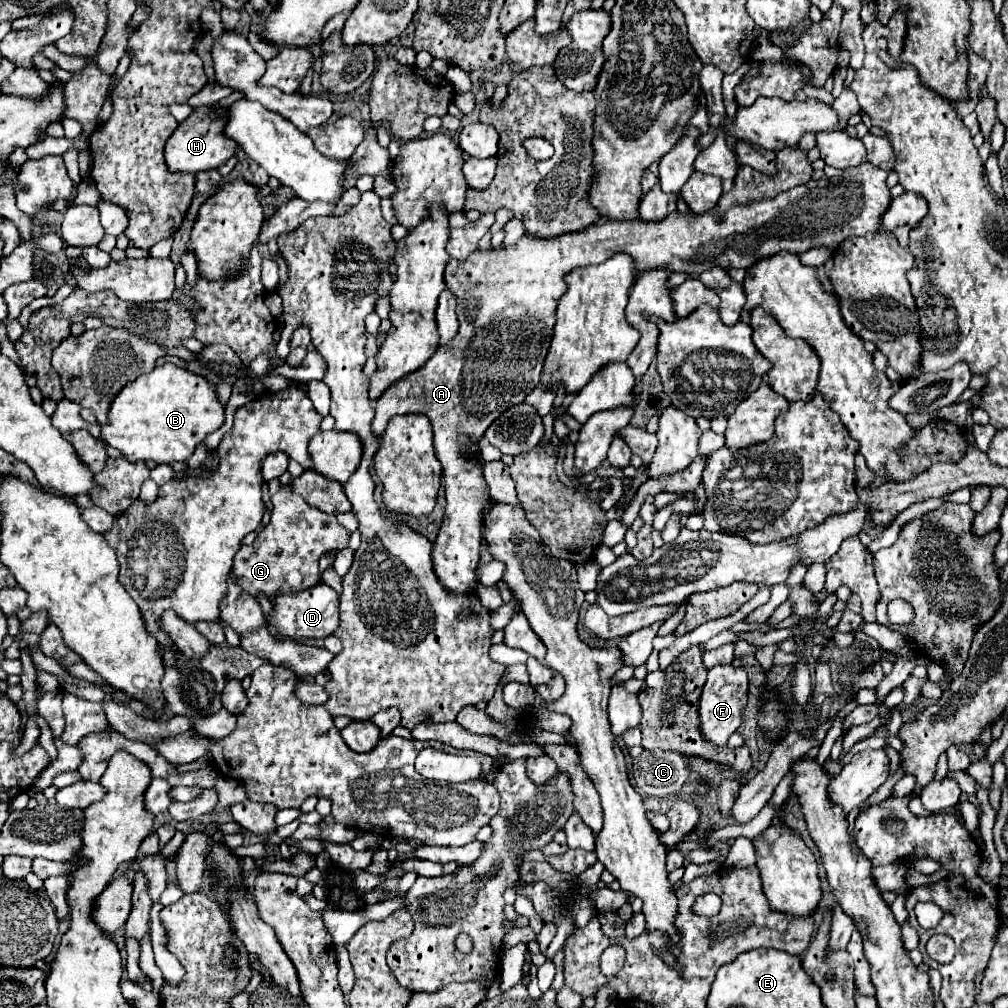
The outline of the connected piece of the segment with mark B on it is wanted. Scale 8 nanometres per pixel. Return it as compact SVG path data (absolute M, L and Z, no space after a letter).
M167 362L153 372L139 376L139 380L127 384L117 394L109 410L109 424L101 426L101 436L129 462L155 460L157 464L169 464L187 460L195 452L195 446L203 442L207 434L219 430L223 422L225 406L219 404L215 386L203 376L185 372Z

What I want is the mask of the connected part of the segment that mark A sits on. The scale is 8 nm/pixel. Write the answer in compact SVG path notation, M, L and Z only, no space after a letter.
M861 164L855 168L843 170L839 176L809 180L807 184L795 186L787 192L781 192L773 200L759 200L751 204L735 204L727 212L719 212L717 208L705 214L693 212L673 212L659 222L643 222L643 220L603 220L579 232L567 232L563 236L551 240L539 240L533 236L521 236L517 246L501 246L489 250L475 250L467 260L451 258L447 262L447 288L457 298L457 318L459 318L459 334L447 344L439 346L435 356L427 360L423 368L405 376L397 384L393 384L377 402L375 402L375 420L373 430L377 436L385 432L389 418L395 414L425 414L431 420L435 434L435 452L443 466L445 480L445 496L447 510L437 534L437 540L431 550L433 570L447 588L447 592L469 594L475 590L475 566L479 562L481 550L481 524L483 514L493 502L489 496L489 488L483 480L481 462L467 460L459 454L461 446L457 438L467 434L475 440L483 438L487 426L497 420L507 408L521 404L525 396L539 386L543 362L549 350L549 342L555 326L555 308L561 300L563 292L567 292L565 276L575 268L585 268L589 264L601 264L611 256L623 252L635 260L635 270L655 270L667 268L669 272L685 272L689 276L699 276L711 266L721 268L751 268L755 260L763 256L775 256L781 250L787 252L807 252L811 248L827 248L835 252L839 244L849 236L863 236L867 232L877 232L881 228L881 216L887 212L891 204L891 194L885 184L887 172L875 168L873 164Z

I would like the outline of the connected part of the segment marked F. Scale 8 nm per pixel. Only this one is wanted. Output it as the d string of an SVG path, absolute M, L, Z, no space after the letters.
M719 664L713 666L709 670L707 682L703 686L703 694L701 694L701 706L699 706L699 714L701 714L701 732L703 736L717 746L725 746L727 738L741 726L743 722L743 711L748 701L749 679L745 668L737 668L733 664Z

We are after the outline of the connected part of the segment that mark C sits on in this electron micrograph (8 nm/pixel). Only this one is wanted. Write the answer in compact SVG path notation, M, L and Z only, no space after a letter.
M643 750L631 766L633 784L645 796L657 798L675 794L691 772L687 756L671 750Z

